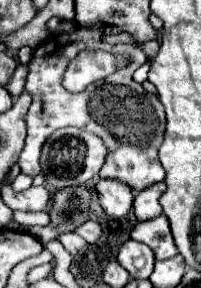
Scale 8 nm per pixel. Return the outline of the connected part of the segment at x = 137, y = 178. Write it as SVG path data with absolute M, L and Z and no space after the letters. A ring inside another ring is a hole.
M77 27L73 33L59 33L43 41L35 51L31 61L27 63L27 83L25 91L31 95L31 107L25 115L27 123L27 139L25 147L19 155L21 173L35 177L39 167L39 149L45 139L57 127L81 127L103 139L107 147L107 159L101 167L101 177L105 179L119 179L127 183L135 191L143 191L159 181L165 179L165 169L157 159L157 151L165 137L165 111L157 95L147 95L143 85L133 81L133 71L147 61L147 55L137 43L119 43L111 45L103 41L103 33L97 29L83 29ZM85 49L111 51L111 53L129 53L131 63L111 77L111 81L93 83L97 91L93 93L69 93L62 85L62 78L69 61ZM41 105L41 111L39 111Z

